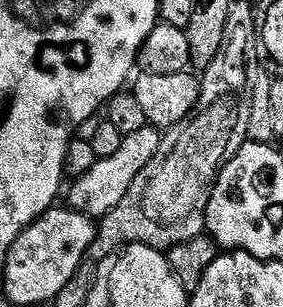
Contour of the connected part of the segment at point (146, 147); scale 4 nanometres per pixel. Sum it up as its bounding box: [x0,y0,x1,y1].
[66,126,160,218]

